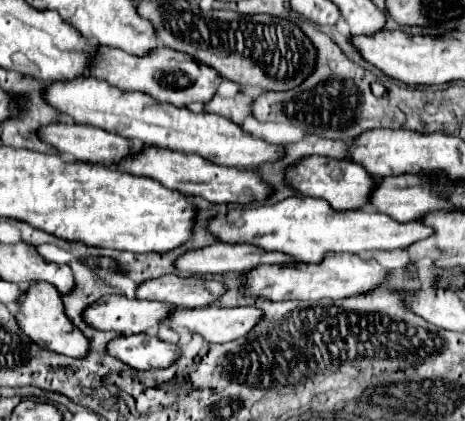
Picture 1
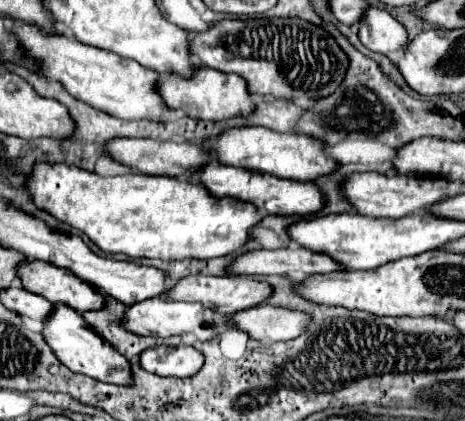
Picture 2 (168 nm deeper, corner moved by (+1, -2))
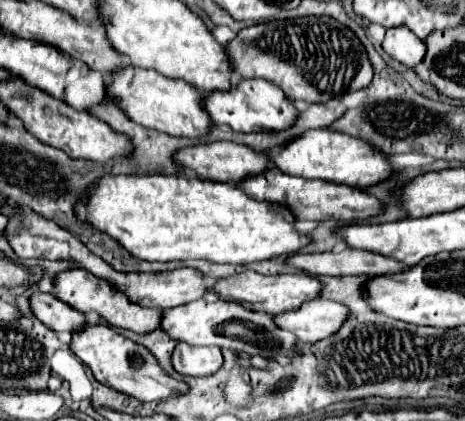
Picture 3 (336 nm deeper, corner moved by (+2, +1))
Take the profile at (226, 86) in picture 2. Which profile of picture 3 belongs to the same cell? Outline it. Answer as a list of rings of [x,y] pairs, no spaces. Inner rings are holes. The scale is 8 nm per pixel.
[[[244,79],[232,89],[232,93],[210,93],[204,101],[204,109],[208,109],[212,121],[216,125],[230,125],[234,131],[252,133],[252,131],[284,131],[294,127],[300,111],[294,103],[284,95],[284,91],[268,81],[260,79]]]

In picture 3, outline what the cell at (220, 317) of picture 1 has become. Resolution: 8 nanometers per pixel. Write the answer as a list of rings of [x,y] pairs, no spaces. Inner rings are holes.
[[[320,299],[312,301],[312,305],[304,305],[304,309],[296,309],[296,313],[282,313],[274,317],[282,329],[296,333],[302,343],[316,343],[338,333],[350,317],[350,309],[336,301]]]

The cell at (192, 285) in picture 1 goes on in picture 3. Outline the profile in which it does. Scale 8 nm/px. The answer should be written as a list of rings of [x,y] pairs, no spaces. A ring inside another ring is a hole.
[[[244,271],[244,273],[238,273],[234,277],[218,279],[212,289],[220,297],[234,299],[240,305],[244,305],[246,309],[266,311],[266,313],[278,315],[278,313],[284,313],[284,311],[298,309],[306,301],[318,299],[320,293],[322,293],[322,289],[324,289],[324,285],[320,283],[318,277],[312,277],[312,275],[306,275],[306,273],[294,273],[294,275],[260,275],[260,273],[254,273],[254,271]]]

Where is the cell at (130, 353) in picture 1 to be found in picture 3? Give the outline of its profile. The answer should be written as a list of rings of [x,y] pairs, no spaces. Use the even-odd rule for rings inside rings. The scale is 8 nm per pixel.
[[[180,341],[178,347],[174,349],[172,363],[180,375],[200,377],[216,373],[222,367],[224,357],[218,347],[192,347]]]

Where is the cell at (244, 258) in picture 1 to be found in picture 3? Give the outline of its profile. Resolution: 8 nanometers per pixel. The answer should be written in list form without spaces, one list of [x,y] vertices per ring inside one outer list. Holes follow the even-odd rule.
[[[344,249],[330,253],[312,253],[312,255],[292,255],[288,259],[290,265],[300,267],[310,275],[366,275],[366,277],[382,277],[404,273],[410,267],[392,257],[384,257],[380,253],[362,251],[362,249]]]

